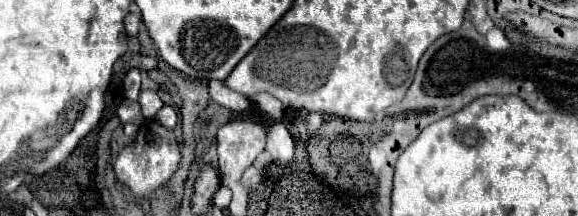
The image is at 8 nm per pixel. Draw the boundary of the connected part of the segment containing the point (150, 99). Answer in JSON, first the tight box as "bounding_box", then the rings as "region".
{"bounding_box":[141,91,161,119],"region":[[[141,91],[141,111],[147,119],[153,119],[155,113],[161,109],[161,99],[155,91]]]}

